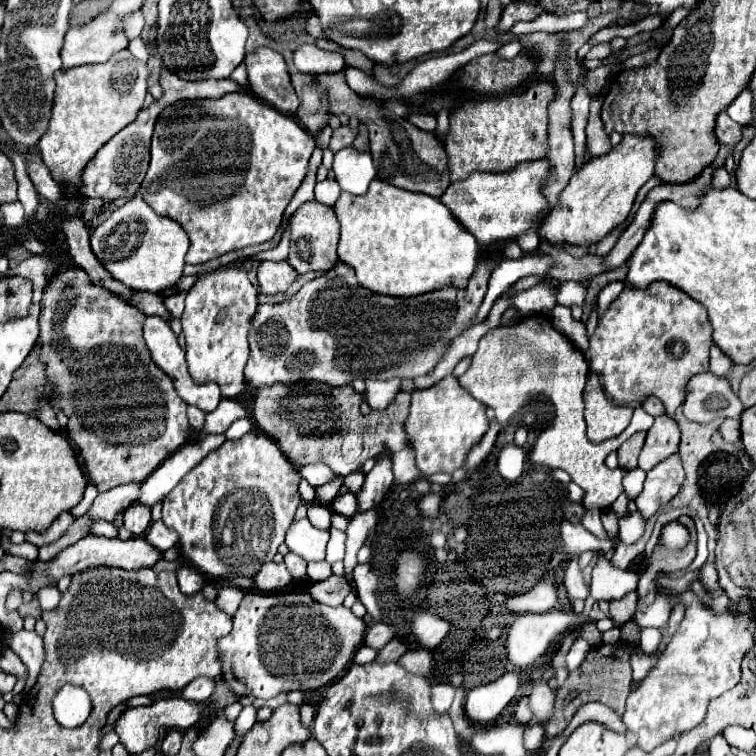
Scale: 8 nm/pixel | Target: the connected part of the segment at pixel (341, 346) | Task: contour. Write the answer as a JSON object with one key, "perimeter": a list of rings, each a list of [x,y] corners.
{"perimeter":[[[338,262],[320,278],[306,282],[296,296],[282,304],[262,304],[256,308],[252,326],[248,332],[250,358],[246,364],[246,382],[250,390],[260,386],[270,386],[276,382],[292,384],[298,380],[316,380],[330,386],[348,386],[356,378],[364,380],[392,380],[392,378],[416,378],[428,374],[440,358],[446,354],[450,342],[474,326],[474,316],[486,294],[488,278],[492,272],[492,262],[480,262],[466,290],[456,290],[452,286],[428,292],[424,296],[396,298],[382,296],[362,288],[356,282],[354,268],[346,262]]]}

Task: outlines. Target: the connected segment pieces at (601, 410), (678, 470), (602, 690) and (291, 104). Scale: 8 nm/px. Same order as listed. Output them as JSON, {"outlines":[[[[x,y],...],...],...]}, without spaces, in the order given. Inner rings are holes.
{"outlines":[[[[596,372],[588,374],[586,388],[584,388],[584,402],[586,402],[586,434],[590,442],[604,442],[608,438],[618,436],[626,426],[628,420],[632,418],[632,408],[630,406],[620,406],[614,404],[602,384],[600,376]]],[[[676,452],[648,472],[644,490],[636,498],[636,506],[642,512],[642,516],[648,520],[654,512],[660,510],[660,506],[668,504],[678,494],[682,482],[684,482],[684,470],[680,452]]],[[[616,642],[612,646],[602,646],[602,648],[592,648],[586,656],[586,660],[582,662],[580,668],[576,668],[574,672],[570,672],[568,682],[564,688],[560,688],[560,692],[556,694],[556,710],[552,714],[552,718],[544,724],[546,726],[546,736],[556,736],[560,734],[566,724],[572,720],[574,712],[586,704],[586,702],[602,702],[606,706],[610,706],[614,712],[618,712],[618,716],[624,714],[624,704],[628,698],[628,692],[632,688],[632,668],[630,668],[630,654],[636,646],[632,644],[624,644],[624,642]],[[616,650],[624,652],[622,656],[616,656]],[[570,692],[576,692],[576,696],[564,704],[564,700],[568,698]]],[[[260,48],[244,58],[248,70],[248,84],[254,96],[262,98],[266,104],[274,106],[282,114],[294,114],[300,100],[290,84],[290,74],[284,58],[270,50]]]]}

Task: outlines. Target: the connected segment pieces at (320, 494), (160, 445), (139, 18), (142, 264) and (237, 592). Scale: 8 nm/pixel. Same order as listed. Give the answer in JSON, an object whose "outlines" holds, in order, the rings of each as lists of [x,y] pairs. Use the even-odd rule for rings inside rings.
{"outlines":[[[[336,476],[336,480],[332,480],[332,484],[316,488],[316,502],[318,504],[330,504],[340,490],[340,480],[342,480],[342,476]]],[[[68,266],[68,268],[58,268],[56,276],[50,280],[50,284],[46,286],[44,290],[44,296],[42,296],[42,312],[40,312],[40,362],[44,364],[44,370],[46,370],[46,382],[52,390],[52,398],[50,398],[50,404],[54,408],[60,408],[66,416],[68,416],[68,434],[70,438],[74,440],[74,444],[80,448],[80,456],[84,460],[84,466],[88,470],[88,478],[90,482],[100,490],[108,490],[108,488],[114,488],[118,484],[130,484],[130,482],[136,482],[136,478],[148,478],[166,458],[172,456],[172,452],[176,452],[178,448],[182,448],[186,442],[188,442],[188,430],[190,430],[190,424],[188,424],[188,418],[186,418],[186,404],[180,400],[180,396],[176,394],[174,390],[174,382],[172,378],[162,372],[154,362],[152,362],[152,356],[150,356],[150,350],[148,346],[144,344],[144,338],[142,338],[142,326],[144,326],[144,314],[134,308],[132,304],[124,302],[122,298],[118,298],[116,294],[108,292],[106,288],[100,288],[96,284],[92,284],[88,280],[88,274],[78,268],[78,266]]],[[[142,12],[128,14],[122,24],[126,24],[126,28],[122,28],[122,30],[124,30],[124,34],[126,34],[128,38],[138,38],[140,32],[142,32],[142,28],[146,26]]],[[[134,196],[120,208],[116,208],[90,236],[90,246],[100,264],[112,274],[114,280],[126,284],[132,290],[162,292],[176,284],[182,276],[184,254],[190,240],[172,218],[156,214],[144,200]]],[[[224,586],[218,590],[218,596],[216,596],[216,606],[220,610],[224,610],[228,616],[234,616],[234,612],[238,610],[240,606],[240,600],[242,600],[242,590],[236,588],[236,586]]]]}

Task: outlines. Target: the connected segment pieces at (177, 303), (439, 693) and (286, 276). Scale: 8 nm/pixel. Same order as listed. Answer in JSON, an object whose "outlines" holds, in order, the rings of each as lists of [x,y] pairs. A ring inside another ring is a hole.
{"outlines":[[[[176,292],[176,294],[172,294],[172,296],[168,296],[168,298],[164,300],[168,312],[172,314],[172,318],[180,318],[180,316],[182,316],[182,310],[184,310],[184,296],[186,296],[186,292]]],[[[432,684],[432,706],[440,714],[448,714],[454,700],[454,688],[450,684]]],[[[262,260],[258,264],[256,276],[258,276],[258,290],[262,294],[278,294],[278,292],[286,292],[292,286],[298,272],[286,260],[284,262]]]]}

